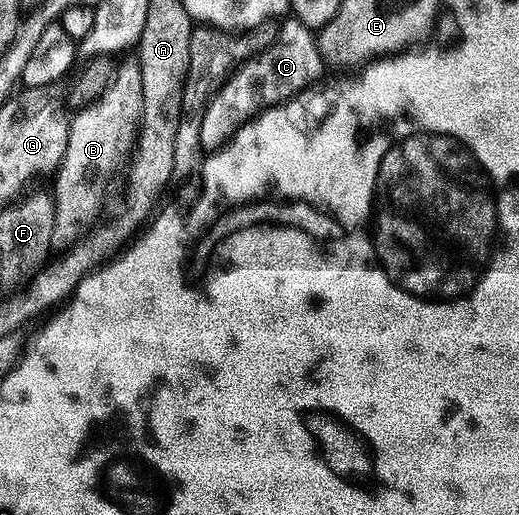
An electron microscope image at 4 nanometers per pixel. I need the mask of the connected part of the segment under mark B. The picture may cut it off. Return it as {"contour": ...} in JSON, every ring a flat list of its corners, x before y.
{"contour":[[137,57,125,58,115,65,114,75,101,96,69,119,68,148,62,165,56,171,58,180,52,187,56,208,56,224,52,228,54,248,72,246,103,213,104,199,108,194,106,181,113,176,118,157,129,155,136,141,138,125,142,122,144,83,140,80]]}

